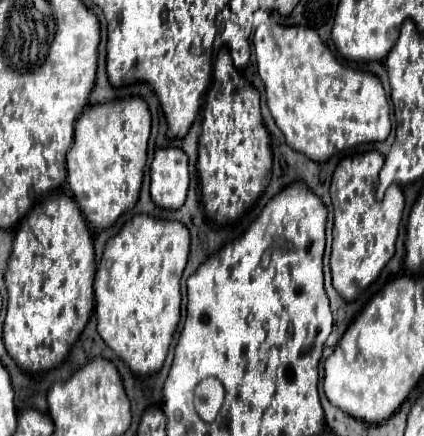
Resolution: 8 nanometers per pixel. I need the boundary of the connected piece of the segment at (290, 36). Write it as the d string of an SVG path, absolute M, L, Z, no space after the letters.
M262 23L254 33L254 53L258 61L258 75L262 77L262 83L266 87L268 109L278 129L284 133L286 143L294 151L300 151L314 161L328 161L334 153L350 149L358 143L386 141L386 137L390 135L390 107L380 79L374 73L358 71L338 63L316 31L308 27Z

